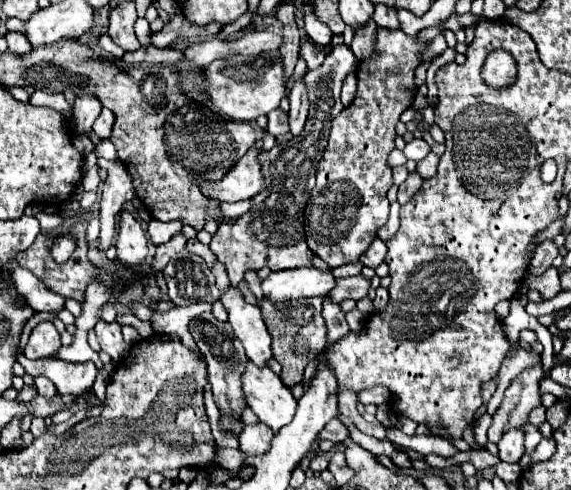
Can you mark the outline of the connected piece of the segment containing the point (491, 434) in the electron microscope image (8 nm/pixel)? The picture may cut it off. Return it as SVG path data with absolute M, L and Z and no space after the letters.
M542 362L532 368L522 370L506 388L504 402L494 414L494 422L488 428L488 440L498 444L498 440L512 428L520 428L528 420L528 412L540 404L540 380Z

